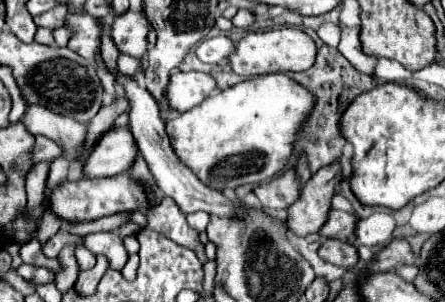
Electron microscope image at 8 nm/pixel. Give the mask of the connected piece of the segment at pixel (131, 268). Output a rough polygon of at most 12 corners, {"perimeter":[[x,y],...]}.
{"perimeter":[[129,256],[121,274],[125,280],[137,278],[139,256]]}

